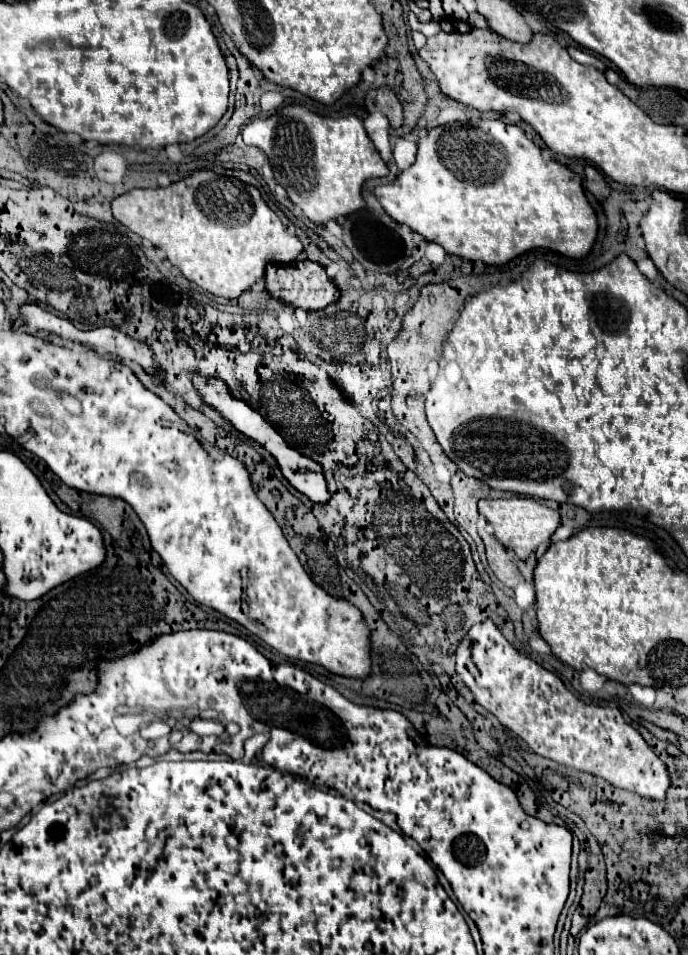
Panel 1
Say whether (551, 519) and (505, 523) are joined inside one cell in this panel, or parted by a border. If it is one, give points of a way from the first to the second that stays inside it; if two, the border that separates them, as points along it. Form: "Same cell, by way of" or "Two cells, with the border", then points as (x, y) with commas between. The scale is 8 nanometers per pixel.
Same cell, by way of (528, 522)

